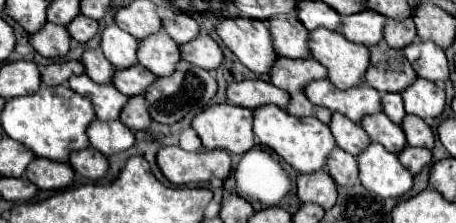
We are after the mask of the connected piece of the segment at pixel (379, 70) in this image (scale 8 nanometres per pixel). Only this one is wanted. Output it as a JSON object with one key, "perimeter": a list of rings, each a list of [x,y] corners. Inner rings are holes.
{"perimeter":[[[375,45],[369,47],[369,57],[371,61],[369,69],[365,71],[365,81],[379,93],[387,91],[401,93],[417,77],[403,51],[381,49],[379,45]]]}

